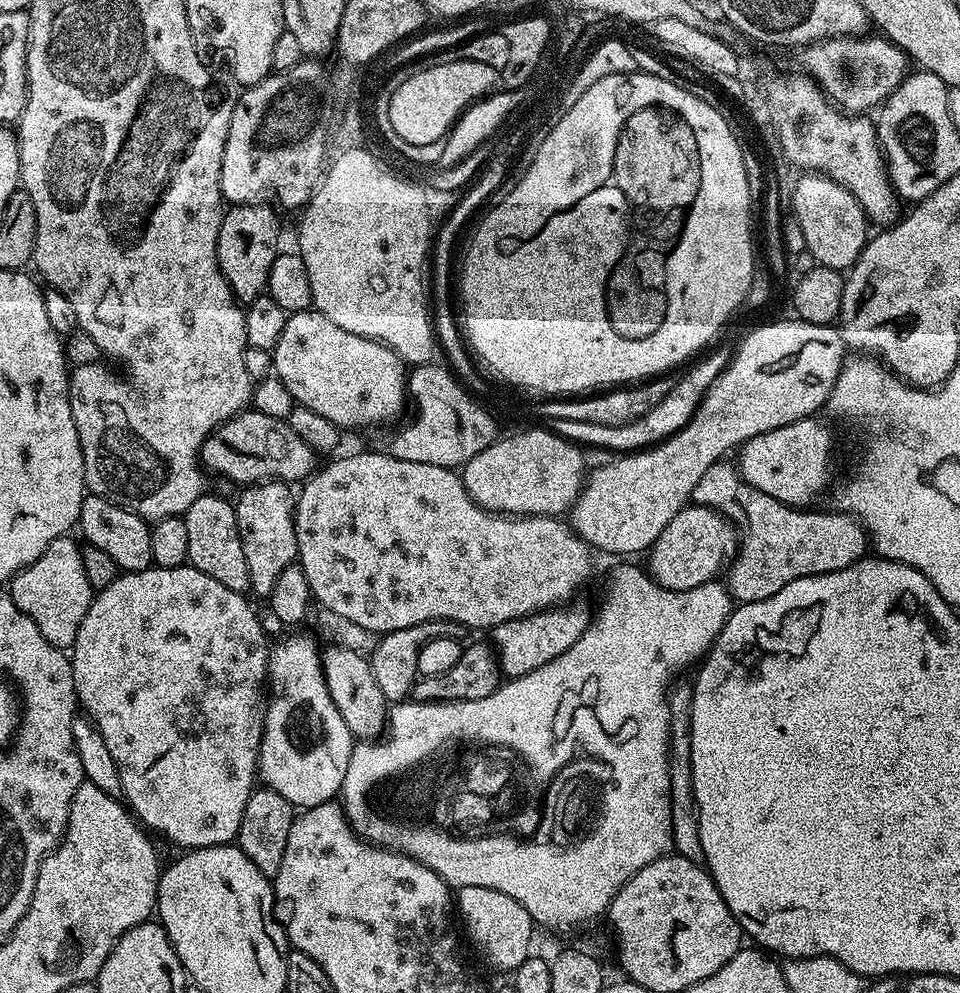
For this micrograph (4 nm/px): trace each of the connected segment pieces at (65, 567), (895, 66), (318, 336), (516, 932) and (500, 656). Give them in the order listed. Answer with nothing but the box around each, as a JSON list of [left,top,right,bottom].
[[10,535,94,649],[803,35,910,114],[272,310,406,430],[454,886,534,974],[490,600,594,677]]

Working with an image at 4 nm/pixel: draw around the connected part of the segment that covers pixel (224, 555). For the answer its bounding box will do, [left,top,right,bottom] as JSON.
[183,494,250,593]

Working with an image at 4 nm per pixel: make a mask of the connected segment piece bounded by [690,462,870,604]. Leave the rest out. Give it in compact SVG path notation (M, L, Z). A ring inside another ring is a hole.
M728 463L709 466L706 474L698 478L690 500L693 505L712 508L733 522L744 520L742 543L726 568L726 592L733 601L740 604L762 602L798 578L842 570L865 559L867 552L864 551L870 548L868 533L853 516L831 510L822 513L820 520L808 520L807 511L778 502L778 498L770 498L770 494L762 494L762 490L740 477L735 463Z

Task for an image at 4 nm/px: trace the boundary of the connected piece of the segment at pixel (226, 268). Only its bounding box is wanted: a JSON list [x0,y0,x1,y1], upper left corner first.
[216,202,281,306]

